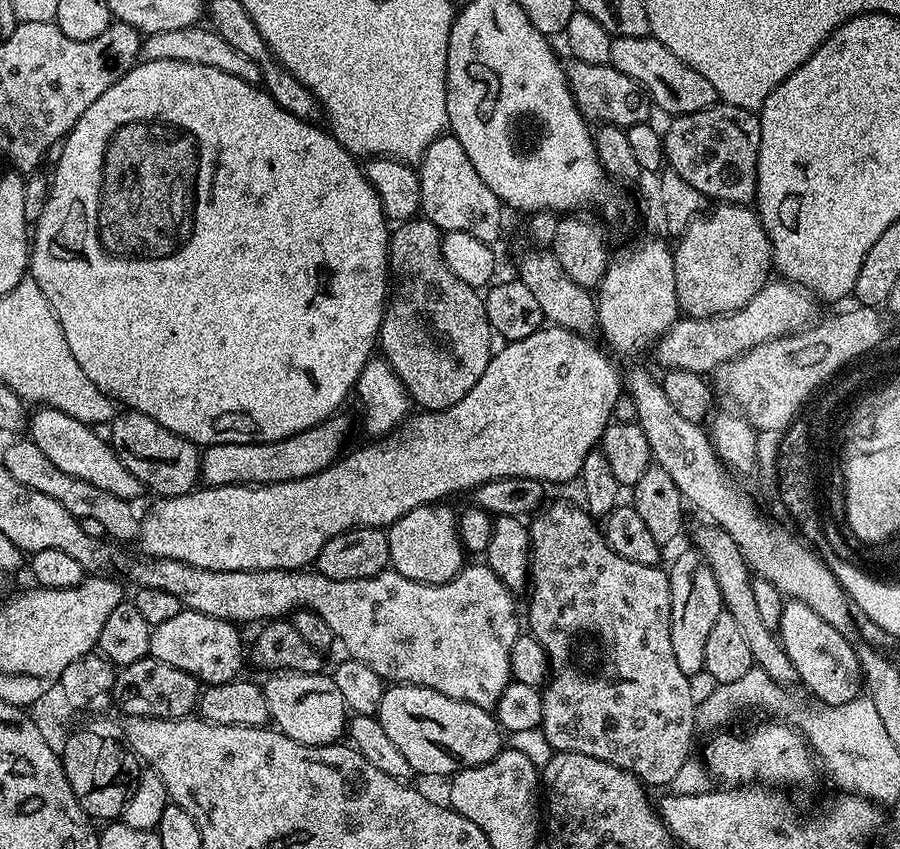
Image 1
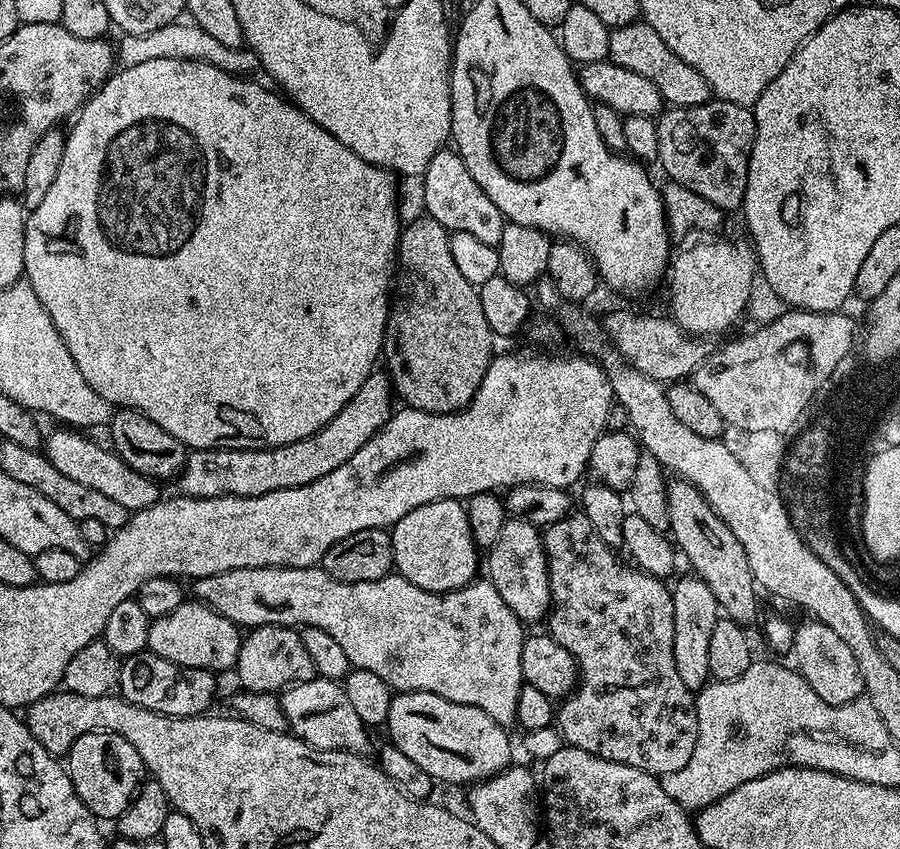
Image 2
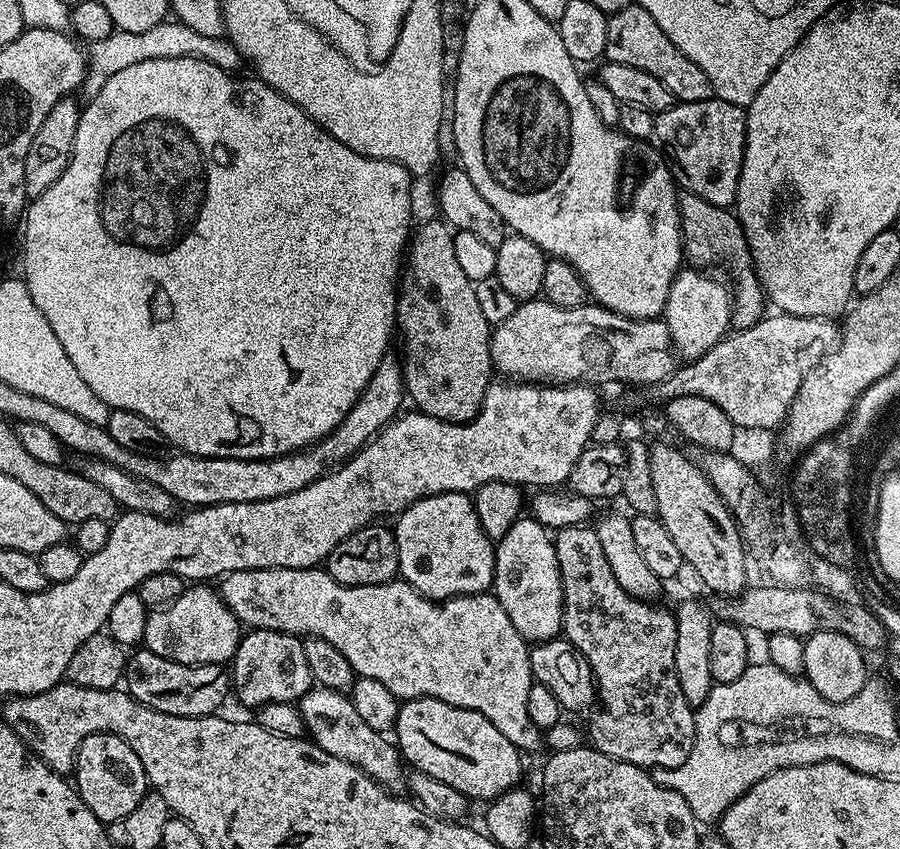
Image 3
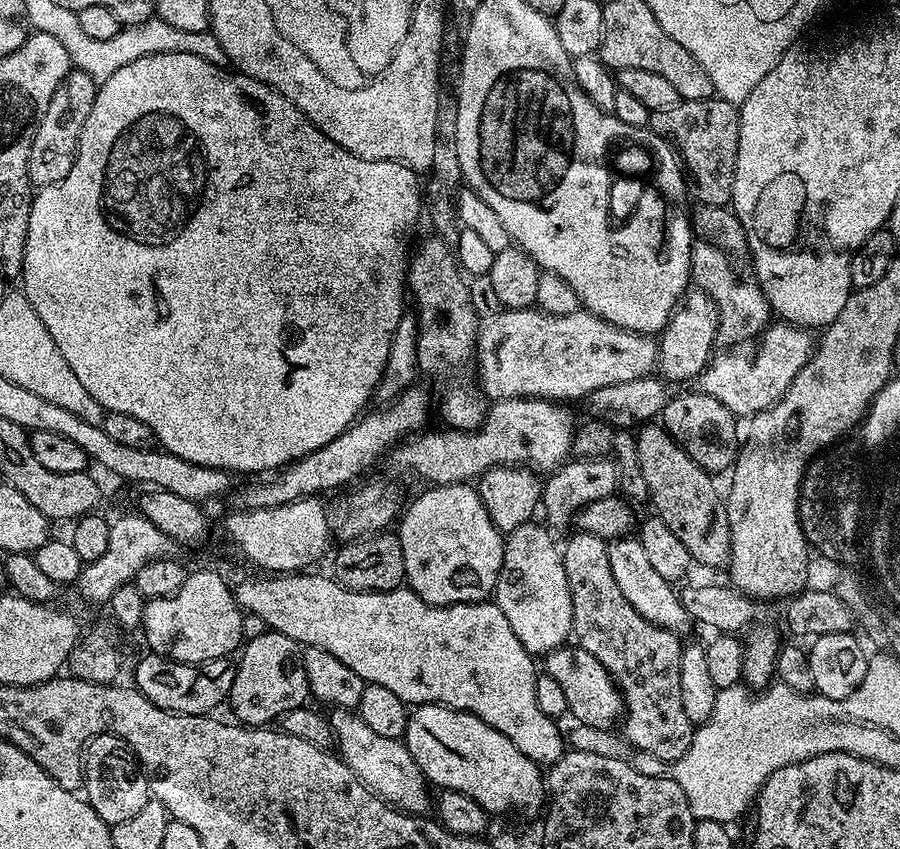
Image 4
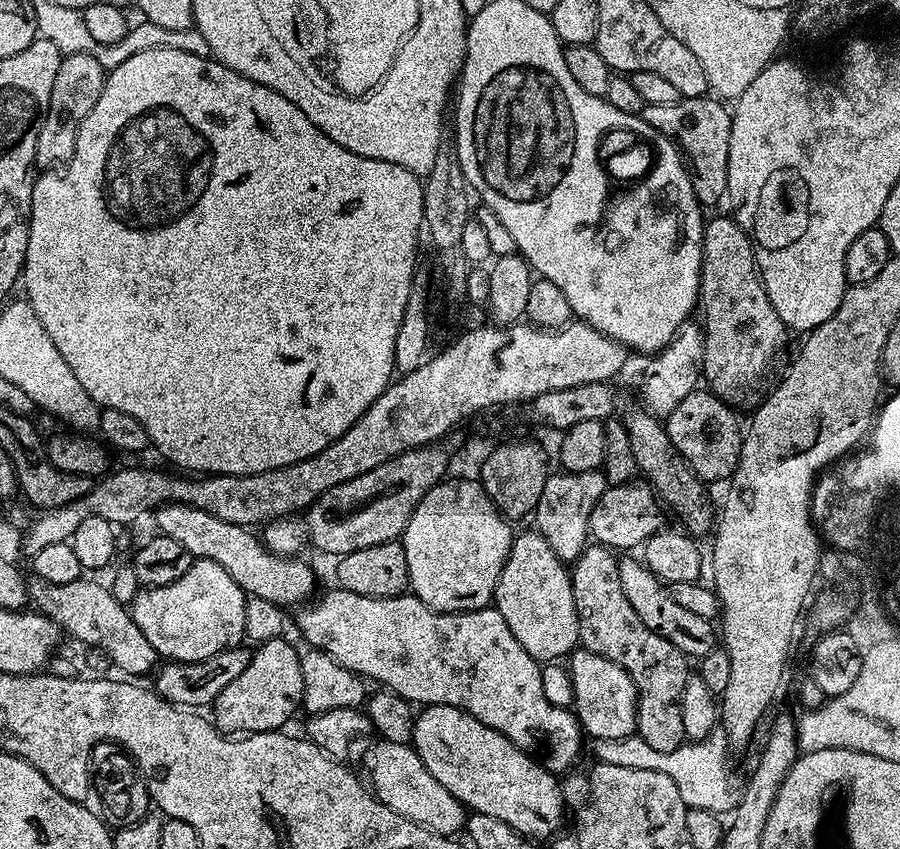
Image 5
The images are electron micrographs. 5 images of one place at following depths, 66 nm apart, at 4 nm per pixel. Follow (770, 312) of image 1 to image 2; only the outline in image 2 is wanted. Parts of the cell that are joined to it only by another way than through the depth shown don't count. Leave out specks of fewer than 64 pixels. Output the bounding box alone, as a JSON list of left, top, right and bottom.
[602,312,709,382]

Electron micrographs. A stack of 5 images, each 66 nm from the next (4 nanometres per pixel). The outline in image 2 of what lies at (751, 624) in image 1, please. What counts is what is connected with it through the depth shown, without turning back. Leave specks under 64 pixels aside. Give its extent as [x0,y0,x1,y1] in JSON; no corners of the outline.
[668,478,758,626]

